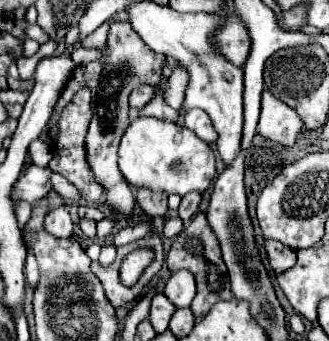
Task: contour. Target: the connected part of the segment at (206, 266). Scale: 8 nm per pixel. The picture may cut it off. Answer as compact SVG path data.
M198 213L192 223L188 227L184 227L184 231L174 239L168 255L166 255L166 265L170 271L180 271L180 269L188 269L194 273L196 277L196 285L198 285L198 293L190 305L190 309L194 311L194 315L206 315L212 305L216 301L222 299L230 299L232 291L230 291L230 279L228 279L228 269L224 265L222 253L220 253L220 243L214 235L214 231L208 225L208 219L204 213Z

